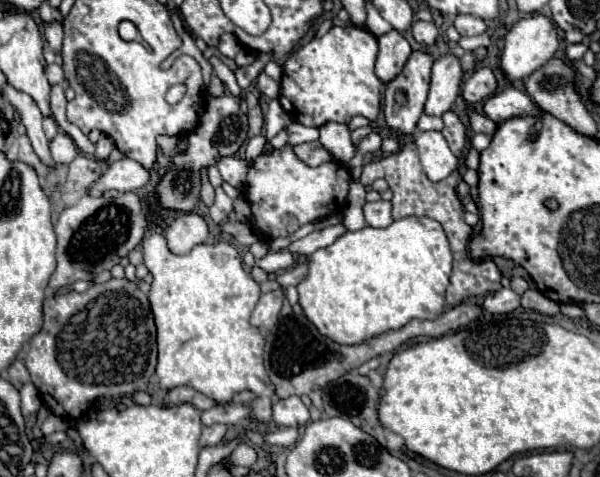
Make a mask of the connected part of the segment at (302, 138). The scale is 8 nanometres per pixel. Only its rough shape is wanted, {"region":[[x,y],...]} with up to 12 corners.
{"region":[[292,122],[288,126],[290,146],[318,140],[318,130]]}

